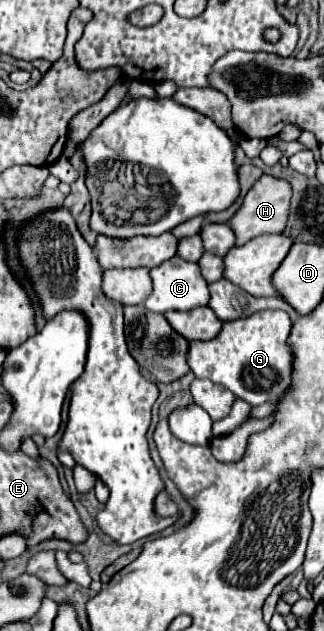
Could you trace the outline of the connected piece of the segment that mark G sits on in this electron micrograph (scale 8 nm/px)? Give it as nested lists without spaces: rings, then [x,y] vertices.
[[[260,310],[252,316],[224,322],[216,338],[208,342],[190,342],[188,366],[196,378],[208,378],[216,384],[222,384],[234,392],[234,396],[256,406],[256,402],[276,398],[290,384],[292,354],[286,344],[290,326],[290,316],[284,310]]]

